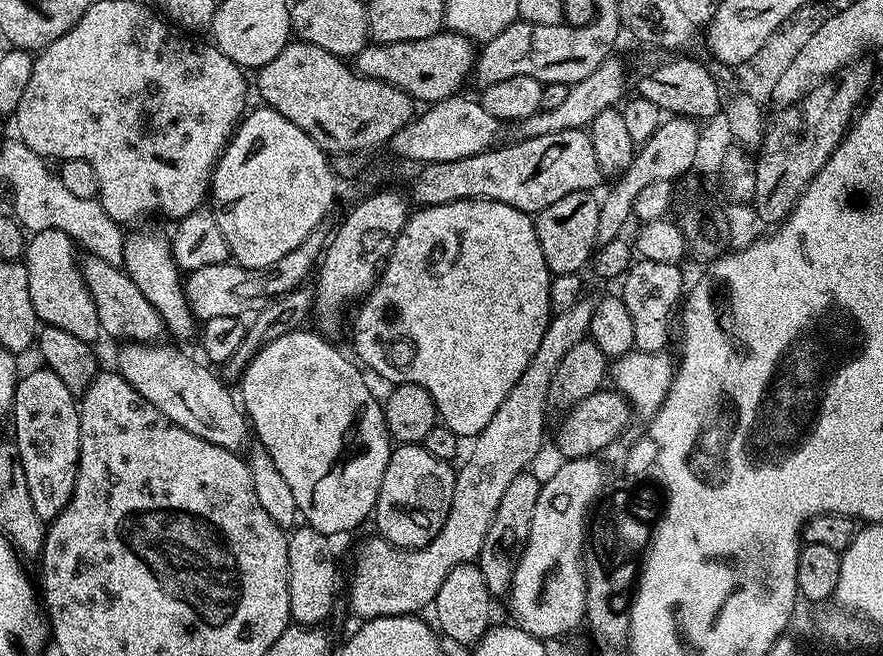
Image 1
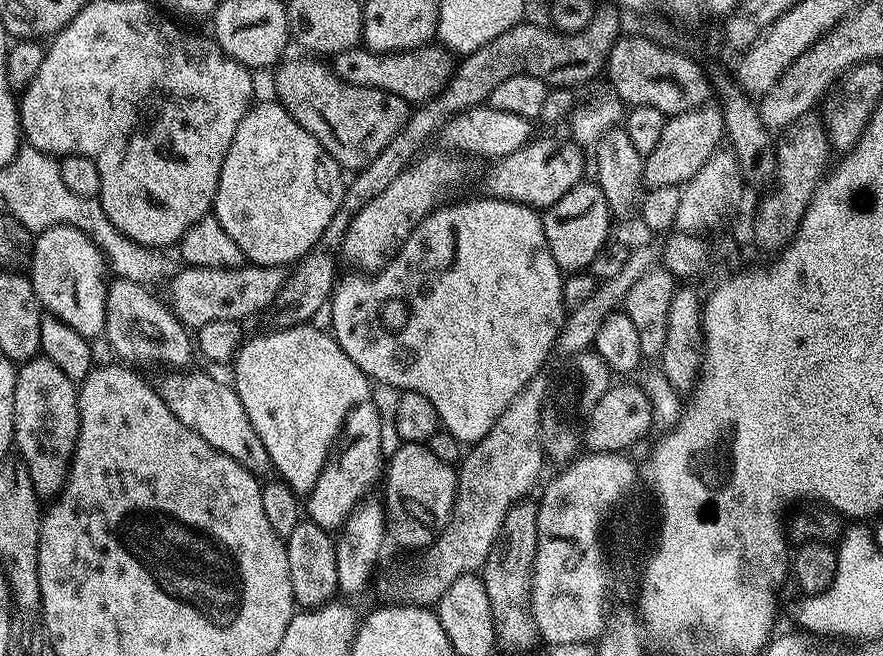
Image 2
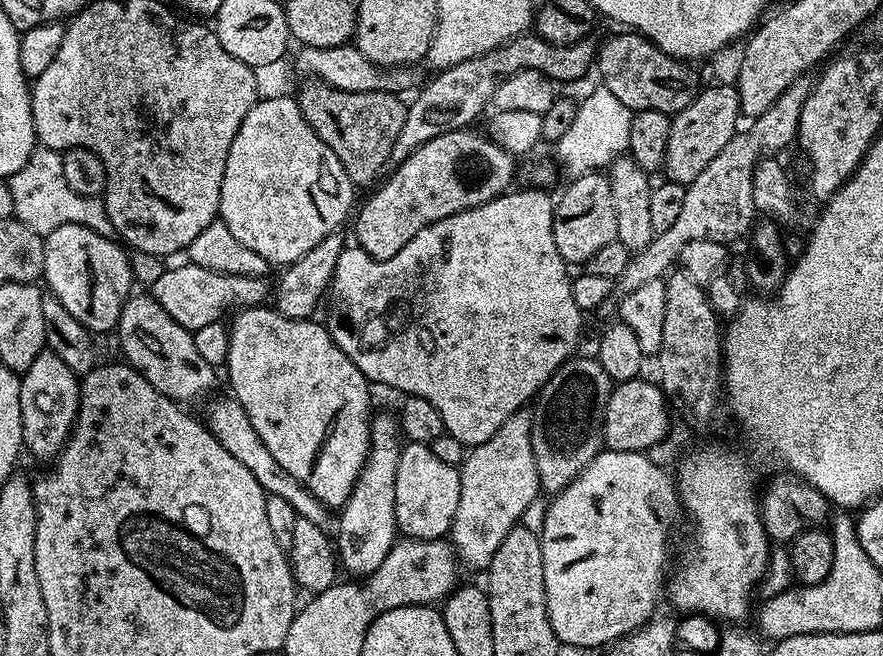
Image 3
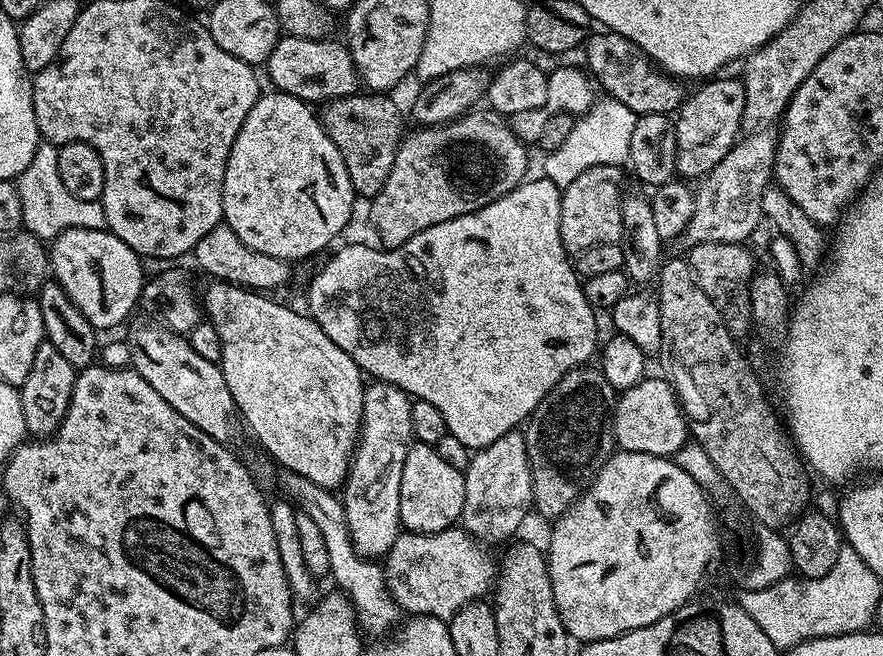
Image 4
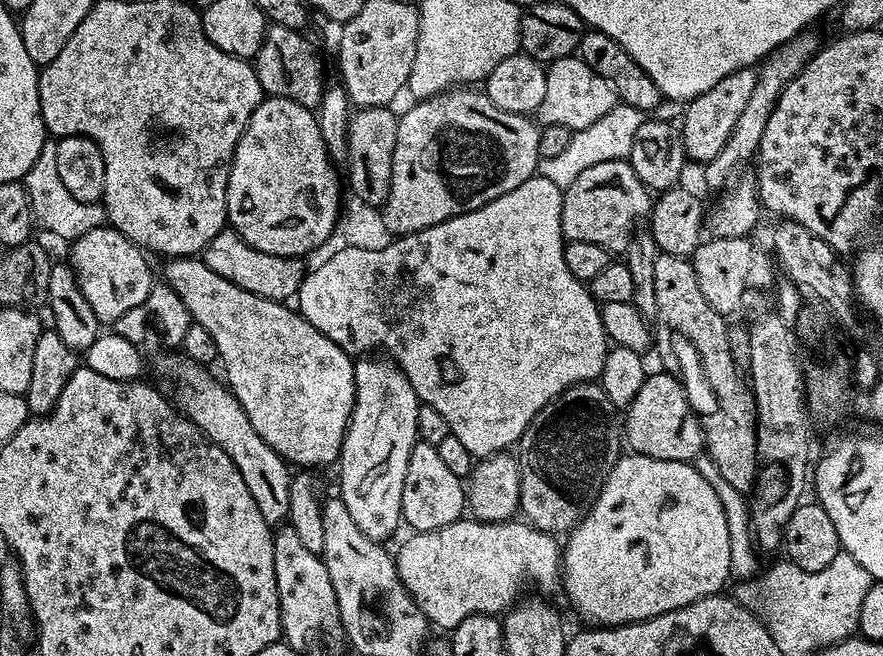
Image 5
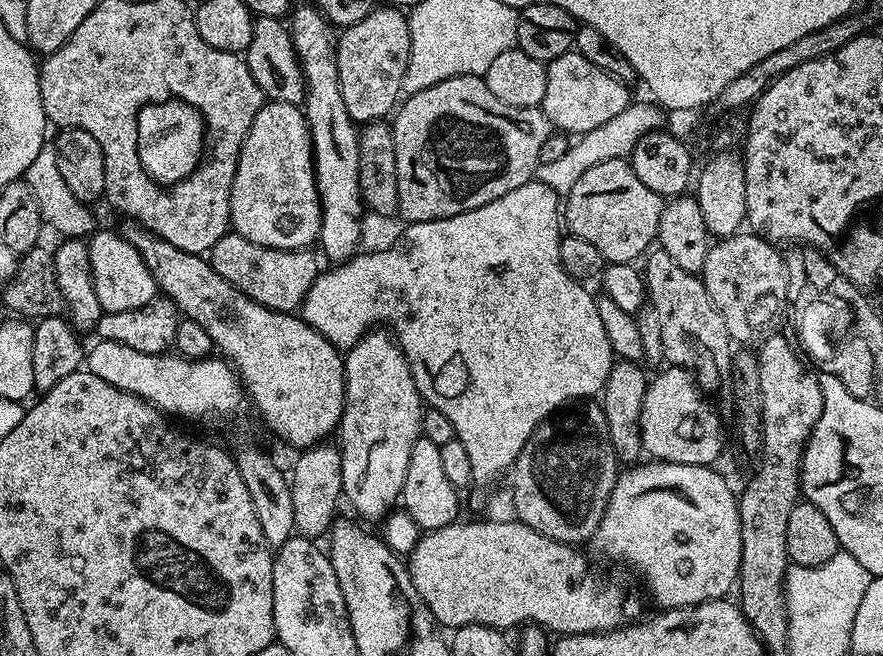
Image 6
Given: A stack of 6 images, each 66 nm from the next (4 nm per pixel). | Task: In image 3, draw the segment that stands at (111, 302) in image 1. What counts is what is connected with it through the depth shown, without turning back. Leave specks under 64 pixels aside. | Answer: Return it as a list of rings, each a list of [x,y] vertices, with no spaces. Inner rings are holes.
[[[129,295],[114,329],[115,335],[120,335],[120,348],[128,367],[181,405],[202,399],[215,386],[217,369],[200,357],[192,333],[178,326],[152,295],[136,295]]]

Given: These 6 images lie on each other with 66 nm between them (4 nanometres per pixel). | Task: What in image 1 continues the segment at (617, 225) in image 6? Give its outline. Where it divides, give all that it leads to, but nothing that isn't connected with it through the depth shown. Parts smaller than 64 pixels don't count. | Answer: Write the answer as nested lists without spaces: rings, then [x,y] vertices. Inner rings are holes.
[[[591,191],[571,192],[566,194],[566,198],[558,198],[554,206],[546,206],[541,212],[535,213],[538,246],[542,246],[542,258],[546,258],[546,266],[553,276],[580,272],[598,247],[596,235],[600,200],[592,195]]]

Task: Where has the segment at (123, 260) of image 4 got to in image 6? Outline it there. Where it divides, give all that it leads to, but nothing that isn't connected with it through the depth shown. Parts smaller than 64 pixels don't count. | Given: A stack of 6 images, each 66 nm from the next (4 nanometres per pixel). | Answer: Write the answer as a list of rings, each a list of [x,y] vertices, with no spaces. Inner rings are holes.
[[[96,230],[87,245],[94,294],[98,294],[98,302],[104,312],[129,312],[157,299],[158,289],[150,270],[146,270],[146,262],[142,262],[142,254],[138,254],[138,250],[134,250],[119,231]]]

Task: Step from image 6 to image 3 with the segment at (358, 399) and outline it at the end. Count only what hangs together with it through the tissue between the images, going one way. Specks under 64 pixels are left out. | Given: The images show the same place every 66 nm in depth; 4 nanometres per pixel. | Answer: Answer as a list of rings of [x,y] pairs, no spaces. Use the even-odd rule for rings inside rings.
[[[388,412],[371,417],[370,444],[368,457],[356,479],[350,498],[339,509],[340,529],[334,532],[334,547],[339,563],[352,578],[367,578],[382,566],[386,554],[398,539],[394,518],[394,478],[398,478],[398,458],[402,447],[400,421]]]

